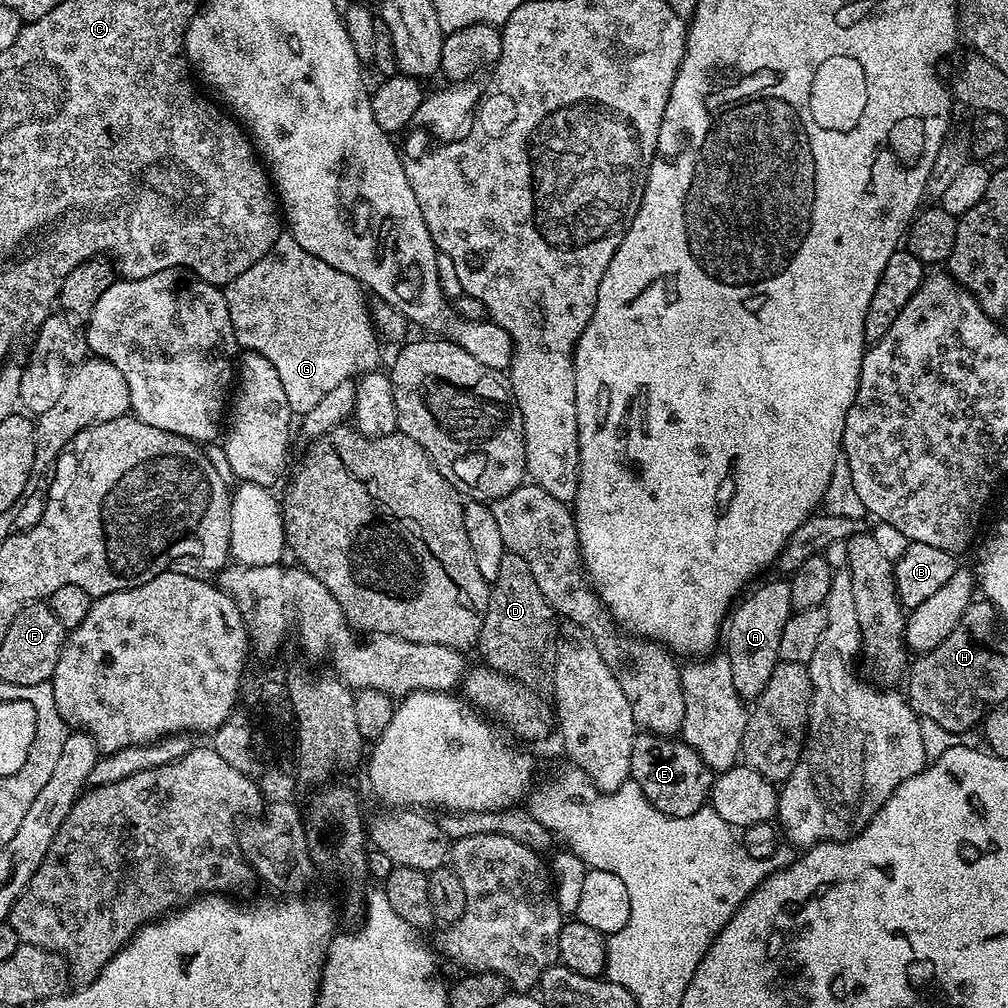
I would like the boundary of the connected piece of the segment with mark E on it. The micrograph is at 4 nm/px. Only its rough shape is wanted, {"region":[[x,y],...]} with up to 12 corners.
{"region":[[637,735],[631,779],[667,816],[709,803],[714,772],[680,738]]}

